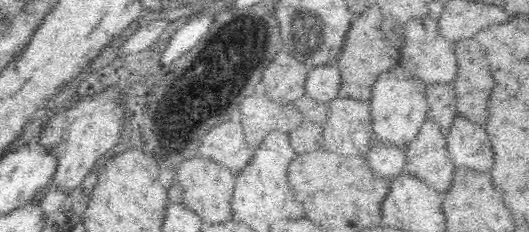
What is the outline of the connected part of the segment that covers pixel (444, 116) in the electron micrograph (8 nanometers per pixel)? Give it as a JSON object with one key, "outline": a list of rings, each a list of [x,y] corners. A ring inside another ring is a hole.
{"outline":[[[423,82],[426,90],[427,118],[423,124],[433,124],[435,121],[443,135],[447,134],[456,115],[455,93],[447,85],[436,84],[431,88],[429,82]]]}

